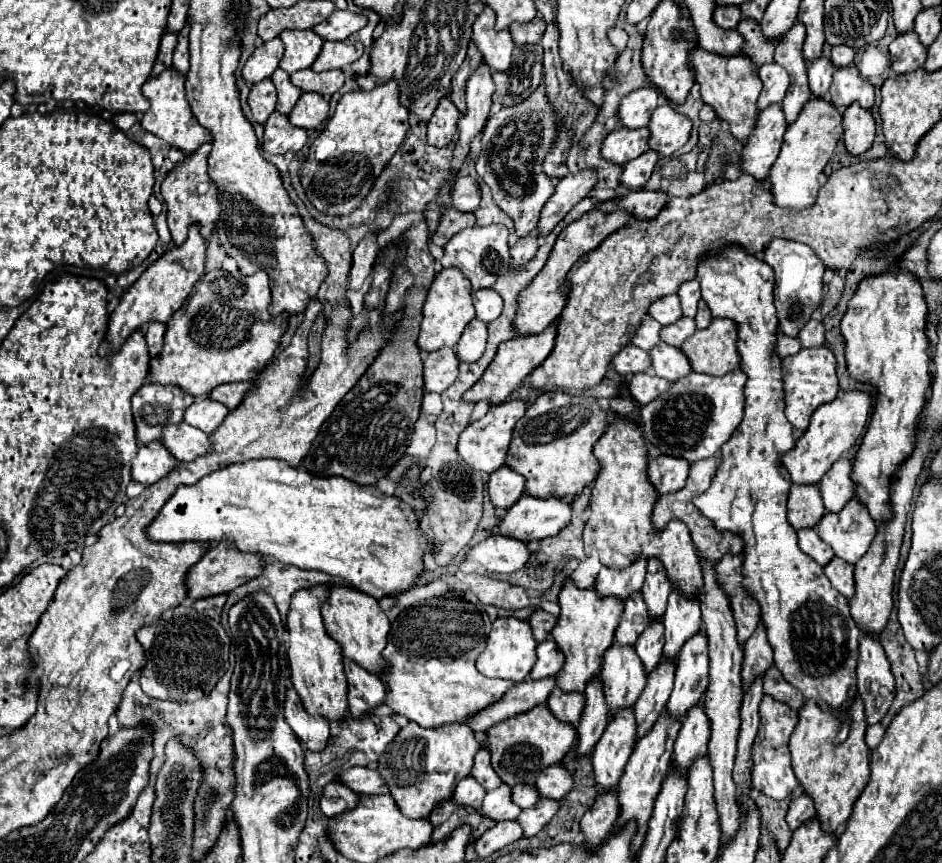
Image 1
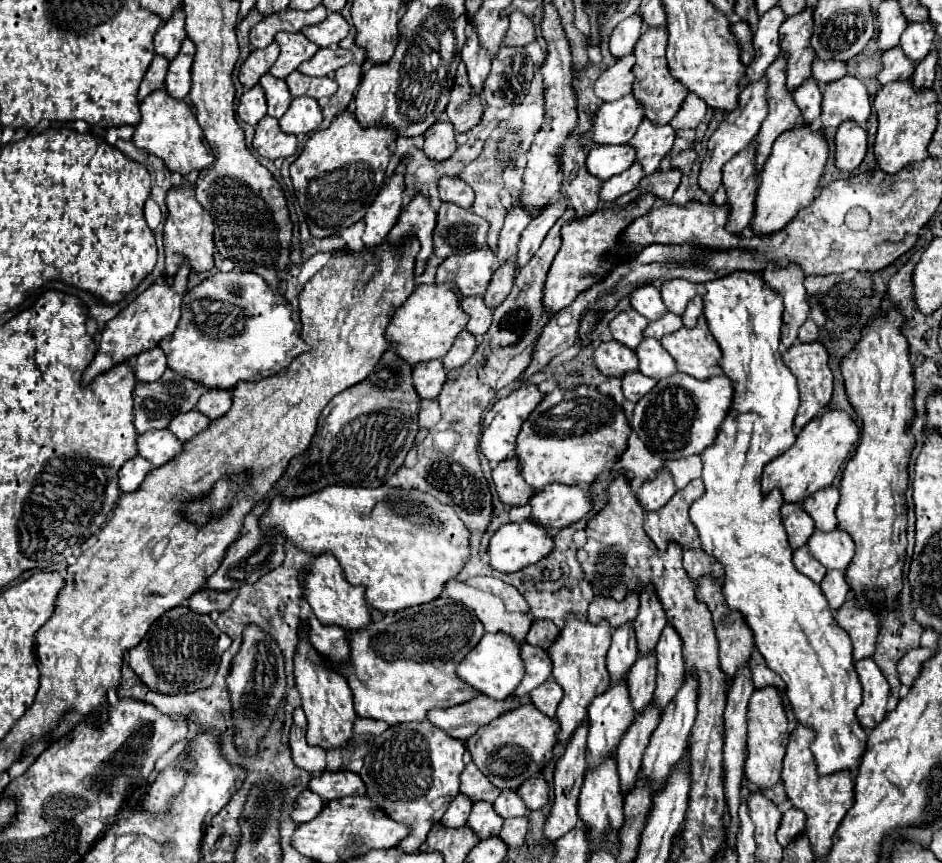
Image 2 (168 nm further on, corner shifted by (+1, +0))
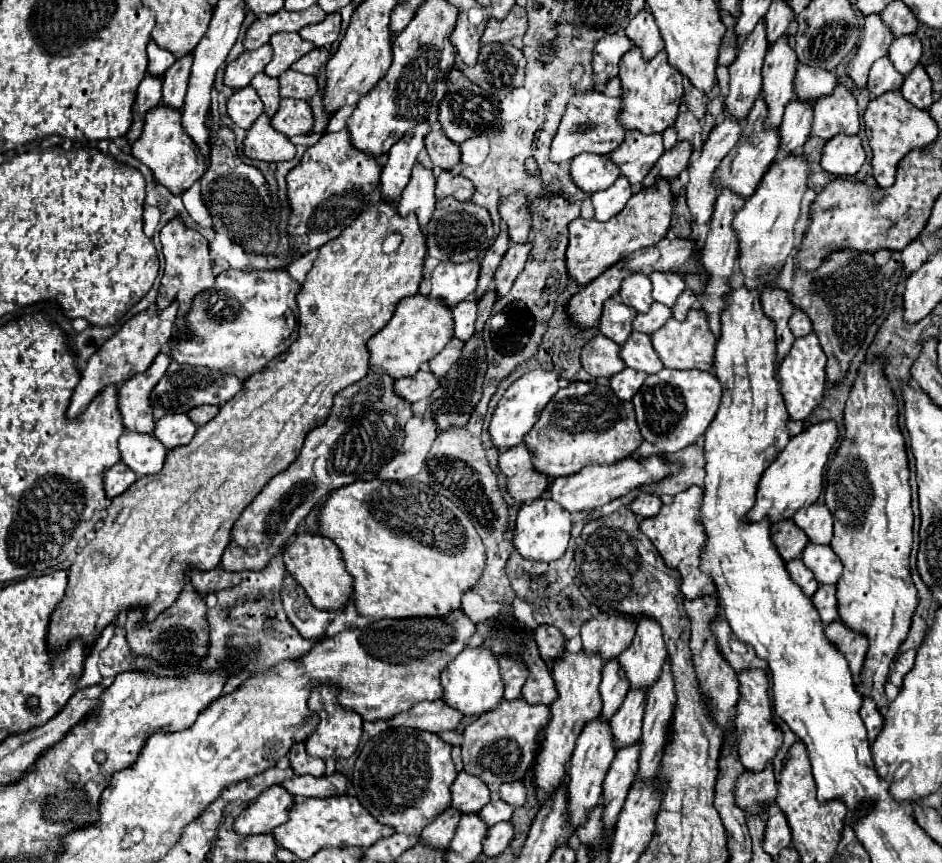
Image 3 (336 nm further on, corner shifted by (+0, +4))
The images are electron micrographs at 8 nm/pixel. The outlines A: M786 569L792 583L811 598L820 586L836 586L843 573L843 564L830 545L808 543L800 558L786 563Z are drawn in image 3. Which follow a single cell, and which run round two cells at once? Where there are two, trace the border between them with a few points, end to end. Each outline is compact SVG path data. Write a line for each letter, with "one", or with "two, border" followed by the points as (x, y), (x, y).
A: two, border (800, 557), (802, 564), (811, 573), (819, 586)

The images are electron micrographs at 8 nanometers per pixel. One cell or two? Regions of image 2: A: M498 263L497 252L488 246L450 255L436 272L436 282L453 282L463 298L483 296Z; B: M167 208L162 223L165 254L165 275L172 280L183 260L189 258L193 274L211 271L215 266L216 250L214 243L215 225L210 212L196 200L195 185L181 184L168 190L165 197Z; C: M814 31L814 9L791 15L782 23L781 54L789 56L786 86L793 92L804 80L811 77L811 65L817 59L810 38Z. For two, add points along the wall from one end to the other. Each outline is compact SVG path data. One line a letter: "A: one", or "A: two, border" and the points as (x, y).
A: one
B: one
C: one

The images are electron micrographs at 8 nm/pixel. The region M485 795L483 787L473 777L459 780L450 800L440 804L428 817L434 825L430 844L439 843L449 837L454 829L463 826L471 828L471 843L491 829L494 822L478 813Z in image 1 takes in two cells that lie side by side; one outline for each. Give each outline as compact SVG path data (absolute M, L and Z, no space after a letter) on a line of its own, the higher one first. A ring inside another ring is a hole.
M467 776L456 783L455 792L450 797L450 801L457 806L471 807L473 810L479 811L485 795L486 792L478 781Z
M450 800L440 804L428 817L431 825L434 825L433 834L431 835L430 844L439 843L443 839L458 829L459 827L468 826L471 828L471 843L479 839L485 831L493 827L494 822L491 819L482 817L478 811L471 807L460 807Z

